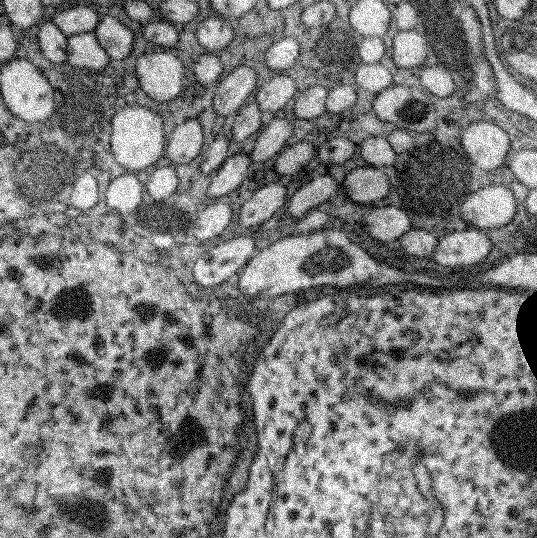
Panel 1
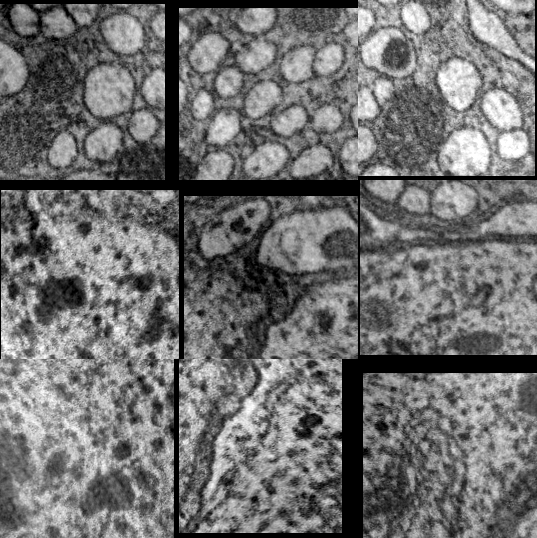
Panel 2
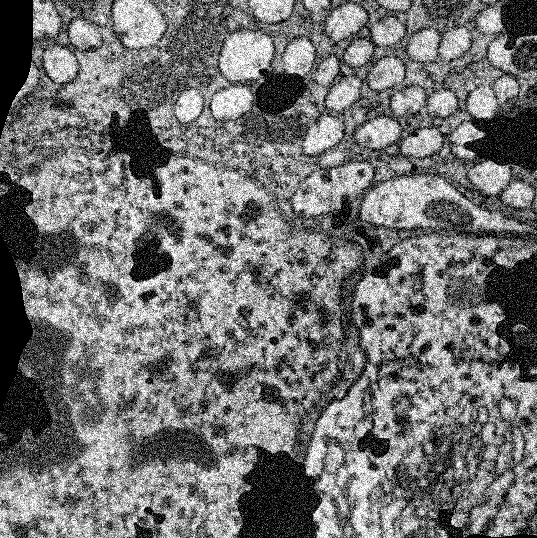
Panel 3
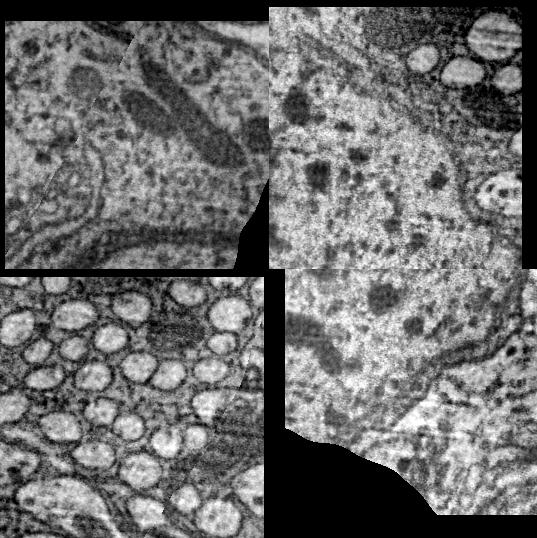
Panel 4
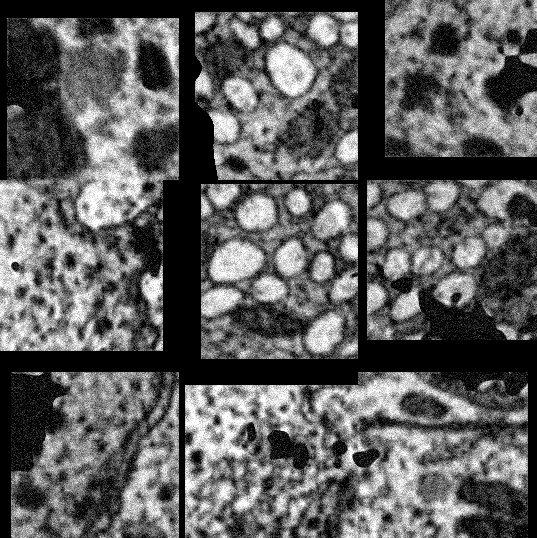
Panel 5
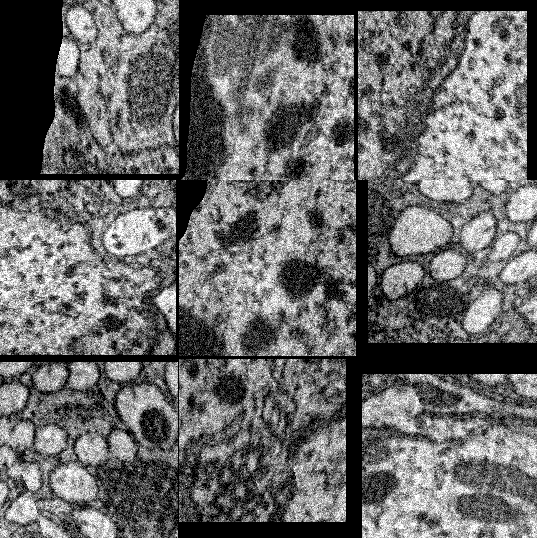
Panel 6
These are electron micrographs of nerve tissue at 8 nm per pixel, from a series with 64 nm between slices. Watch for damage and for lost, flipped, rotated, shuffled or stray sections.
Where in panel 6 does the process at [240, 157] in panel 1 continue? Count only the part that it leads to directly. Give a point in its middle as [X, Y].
[521, 269]

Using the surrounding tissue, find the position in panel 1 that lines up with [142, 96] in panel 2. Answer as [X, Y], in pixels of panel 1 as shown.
[171, 152]

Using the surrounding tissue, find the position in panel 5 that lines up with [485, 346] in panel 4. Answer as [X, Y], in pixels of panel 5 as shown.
[161, 401]

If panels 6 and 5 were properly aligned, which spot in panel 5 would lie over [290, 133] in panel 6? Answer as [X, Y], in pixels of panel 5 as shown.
[161, 158]

